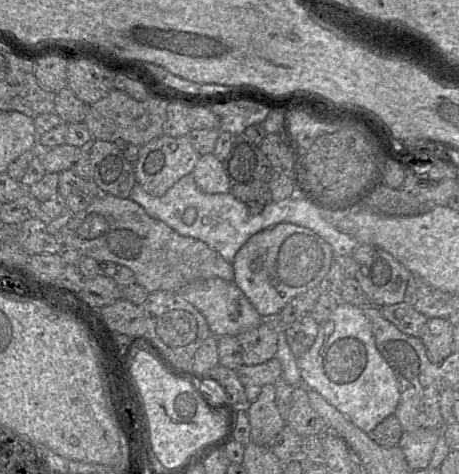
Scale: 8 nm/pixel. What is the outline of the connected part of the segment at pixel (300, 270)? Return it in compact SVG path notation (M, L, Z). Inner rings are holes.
M281 222L251 236L233 261L234 283L264 319L276 318L296 296L320 284L333 262L330 244L311 229Z

